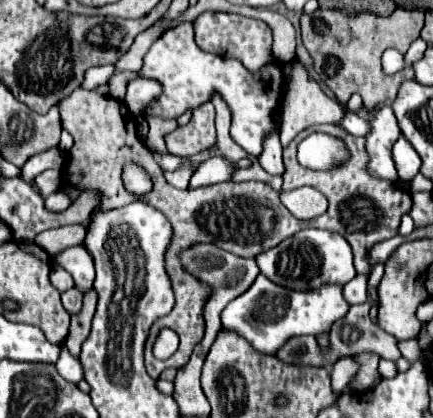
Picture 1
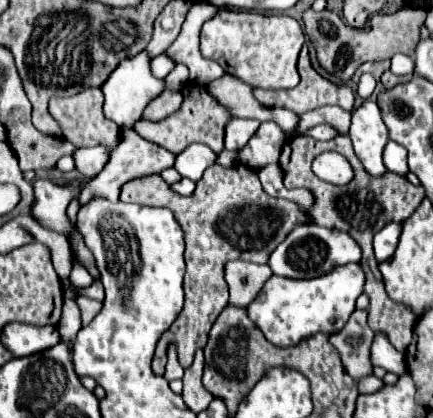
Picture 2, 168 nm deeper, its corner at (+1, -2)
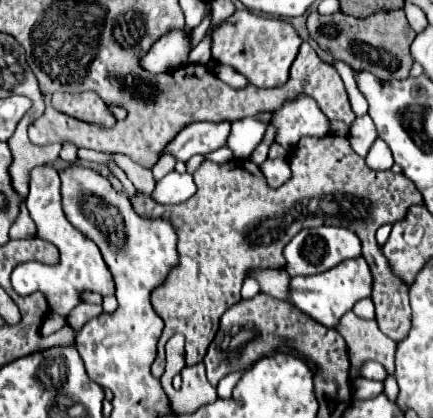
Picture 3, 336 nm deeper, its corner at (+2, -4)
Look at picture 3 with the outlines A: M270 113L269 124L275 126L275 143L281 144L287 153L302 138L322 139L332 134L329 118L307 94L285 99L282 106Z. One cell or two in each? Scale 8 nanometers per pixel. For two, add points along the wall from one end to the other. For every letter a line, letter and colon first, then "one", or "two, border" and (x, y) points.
A: one

